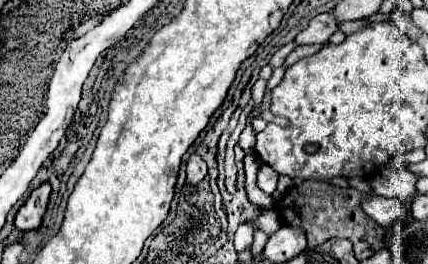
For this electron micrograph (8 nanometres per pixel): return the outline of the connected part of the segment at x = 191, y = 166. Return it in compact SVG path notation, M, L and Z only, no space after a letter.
M192 154L192 156L188 158L186 180L188 180L190 184L198 184L204 176L206 176L206 162L204 162L198 154Z

